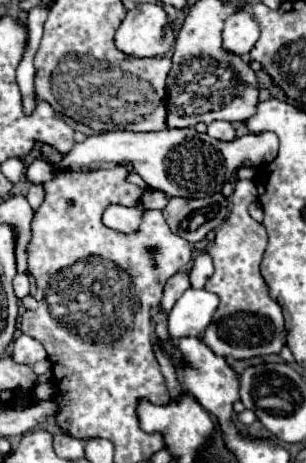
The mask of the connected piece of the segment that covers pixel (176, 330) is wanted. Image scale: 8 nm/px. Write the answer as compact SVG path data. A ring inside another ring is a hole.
M189 287L169 311L169 335L173 335L173 339L201 337L217 305L219 297L215 293Z

